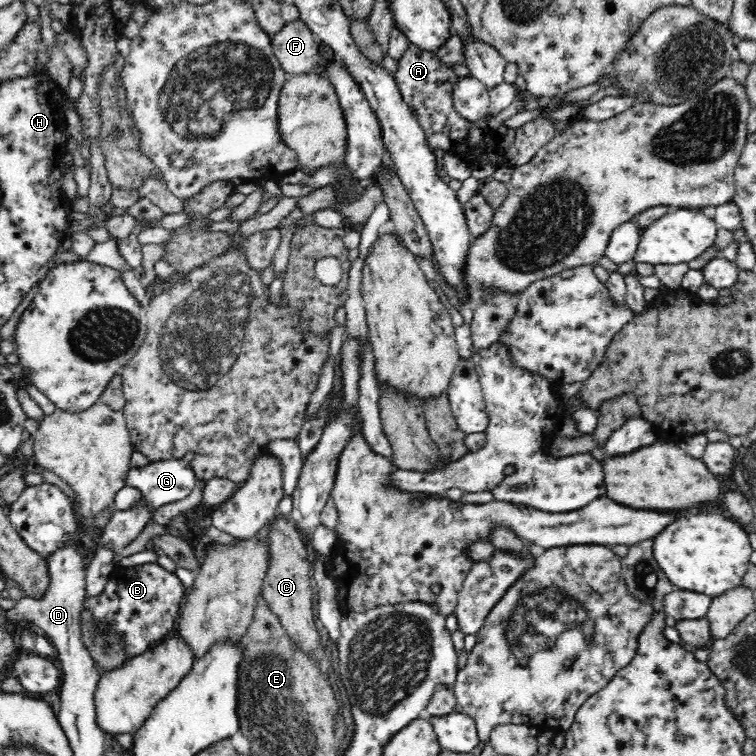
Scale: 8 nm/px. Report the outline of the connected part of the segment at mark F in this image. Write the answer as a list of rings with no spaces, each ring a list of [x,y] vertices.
[[[301,18],[292,20],[276,32],[271,43],[273,57],[287,74],[314,74],[317,65],[326,67],[325,48]]]

